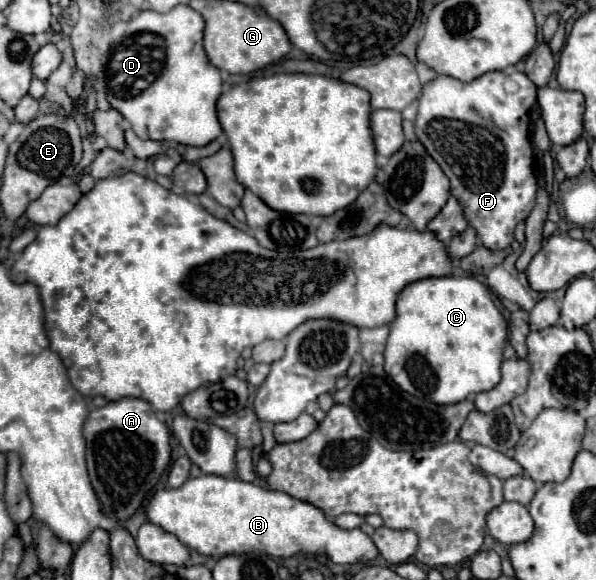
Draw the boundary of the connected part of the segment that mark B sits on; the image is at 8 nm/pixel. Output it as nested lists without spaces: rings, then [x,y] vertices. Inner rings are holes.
[[[203,474],[189,478],[181,488],[155,492],[147,504],[147,520],[205,556],[265,552],[273,558],[289,558],[301,552],[311,556],[325,554],[335,564],[367,564],[379,556],[371,536],[361,528],[339,528],[311,502],[241,482],[233,476]]]

